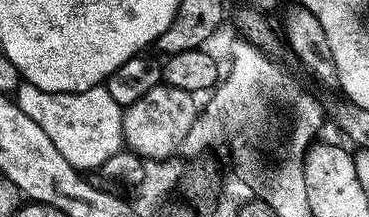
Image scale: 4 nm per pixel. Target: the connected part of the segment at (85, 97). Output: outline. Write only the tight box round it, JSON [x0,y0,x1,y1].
[17,82,125,172]

